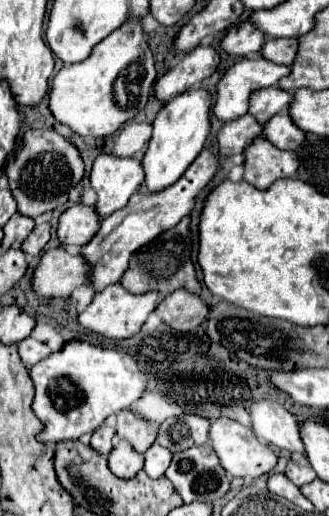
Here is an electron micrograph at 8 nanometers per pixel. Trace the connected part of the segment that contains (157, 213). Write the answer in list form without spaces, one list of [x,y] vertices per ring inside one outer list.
[[[203,149],[203,153],[189,165],[183,177],[173,185],[169,185],[169,189],[163,189],[161,193],[136,191],[129,199],[129,205],[101,219],[101,227],[97,235],[79,249],[79,255],[89,265],[89,285],[99,293],[109,285],[119,283],[121,275],[129,265],[129,257],[133,255],[133,251],[153,241],[159,233],[163,233],[165,229],[171,229],[185,215],[189,215],[195,195],[211,181],[215,171],[217,171],[217,159],[209,149]]]

